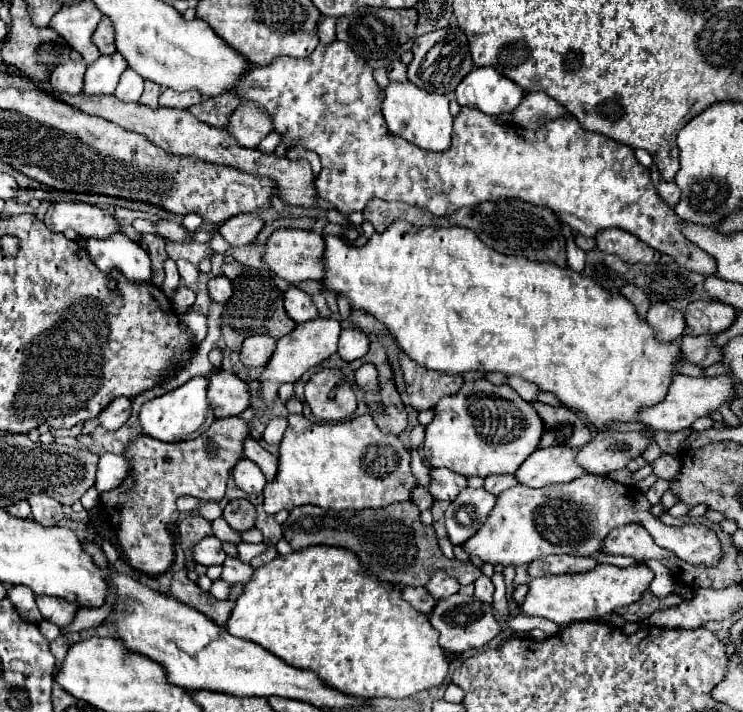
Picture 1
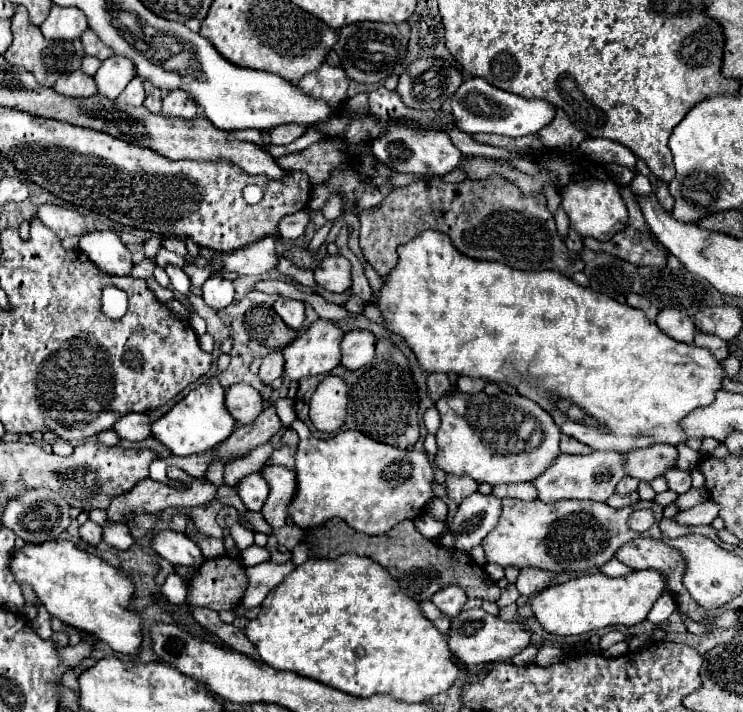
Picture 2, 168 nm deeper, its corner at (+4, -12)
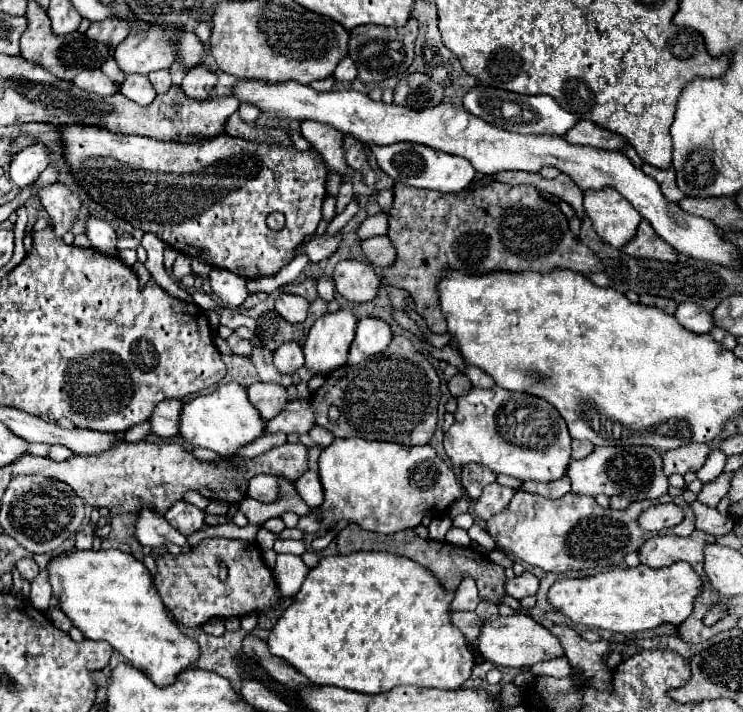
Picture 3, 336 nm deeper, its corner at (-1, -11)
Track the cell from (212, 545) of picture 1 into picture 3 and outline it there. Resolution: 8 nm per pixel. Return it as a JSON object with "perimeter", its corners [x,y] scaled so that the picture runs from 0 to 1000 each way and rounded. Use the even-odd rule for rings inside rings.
{"perimeter":[[[198,709],[187,721],[182,751],[184,751],[187,763],[198,765],[198,768],[222,768],[225,763],[236,763],[246,771],[252,765],[252,757],[246,751],[241,751],[241,746],[236,746],[225,735],[222,726],[209,723],[203,718],[203,712],[198,712]]]}

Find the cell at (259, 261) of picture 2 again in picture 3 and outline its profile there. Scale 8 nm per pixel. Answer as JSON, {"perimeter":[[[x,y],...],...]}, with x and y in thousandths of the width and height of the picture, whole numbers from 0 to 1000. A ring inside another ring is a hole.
{"perimeter":[[[437,330],[424,333],[424,336],[419,336],[419,338],[405,341],[405,344],[400,347],[400,353],[397,353],[397,361],[413,358],[413,361],[416,361],[419,367],[424,367],[424,369],[427,369],[427,367],[435,367],[435,364],[445,361],[445,355],[454,350],[456,338],[459,338],[459,333],[454,333],[454,330],[448,330],[448,333],[437,333]]]}

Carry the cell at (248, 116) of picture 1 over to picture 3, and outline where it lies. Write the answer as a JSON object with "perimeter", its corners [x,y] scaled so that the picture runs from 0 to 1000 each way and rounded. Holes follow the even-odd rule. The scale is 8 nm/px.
{"perimeter":[[[405,173],[405,190],[429,212],[435,226],[451,237],[456,246],[464,243],[464,226],[462,226],[462,190],[456,184],[448,184],[448,178],[437,178],[435,173]]]}

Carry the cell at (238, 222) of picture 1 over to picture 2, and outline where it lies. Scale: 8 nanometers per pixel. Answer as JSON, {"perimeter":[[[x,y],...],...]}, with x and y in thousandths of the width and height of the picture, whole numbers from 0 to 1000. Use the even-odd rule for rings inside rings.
{"perimeter":[[[409,292],[404,295],[401,301],[390,301],[385,306],[380,306],[377,317],[374,317],[374,326],[380,329],[382,337],[396,337],[396,334],[404,334],[417,312],[417,301],[420,295],[417,292]]]}

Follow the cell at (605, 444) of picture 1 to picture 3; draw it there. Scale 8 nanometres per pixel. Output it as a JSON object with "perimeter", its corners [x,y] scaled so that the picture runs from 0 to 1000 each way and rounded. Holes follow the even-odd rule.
{"perimeter":[[[927,622],[906,633],[892,636],[892,664],[900,670],[906,664],[922,667],[925,662],[941,662],[949,650],[954,628],[946,622]]]}

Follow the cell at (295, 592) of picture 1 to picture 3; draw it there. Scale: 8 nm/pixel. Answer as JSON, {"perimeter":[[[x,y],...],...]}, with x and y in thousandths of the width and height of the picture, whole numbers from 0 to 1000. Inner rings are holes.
{"perimeter":[[[502,774],[432,782],[429,794],[413,805],[413,810],[408,816],[408,824],[397,836],[389,855],[384,855],[381,864],[367,878],[367,883],[362,889],[362,897],[359,897],[359,906],[362,906],[362,914],[370,923],[384,926],[392,937],[397,937],[405,948],[410,948],[424,962],[451,962],[451,965],[472,968],[472,971],[480,971],[480,973],[518,973],[518,971],[526,971],[529,965],[537,965],[537,962],[585,965],[585,968],[596,968],[596,971],[618,968],[631,954],[634,940],[639,934],[639,923],[637,923],[634,912],[629,909],[626,895],[604,875],[604,858],[607,858],[604,847],[607,847],[607,841],[610,841],[610,833],[596,830],[594,822],[588,819],[588,813],[577,802],[572,802],[567,794],[561,794],[559,788],[553,788],[548,782],[537,782],[537,779],[526,779],[526,777],[502,777]]]}

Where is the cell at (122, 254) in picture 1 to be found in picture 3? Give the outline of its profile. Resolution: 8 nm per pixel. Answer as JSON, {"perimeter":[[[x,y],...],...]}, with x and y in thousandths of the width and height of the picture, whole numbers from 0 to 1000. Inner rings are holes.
{"perimeter":[[[120,305],[114,327],[117,327],[125,350],[131,350],[131,353],[136,353],[141,358],[157,353],[157,327],[147,313]]]}

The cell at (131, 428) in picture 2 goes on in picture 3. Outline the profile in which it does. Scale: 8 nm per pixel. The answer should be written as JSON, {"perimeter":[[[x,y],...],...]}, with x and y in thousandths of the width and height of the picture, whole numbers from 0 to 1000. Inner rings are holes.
{"perimeter":[[[241,560],[217,563],[201,586],[203,608],[211,614],[219,614],[219,617],[238,611],[238,588],[241,588],[244,569],[246,569],[246,563],[241,563]]]}

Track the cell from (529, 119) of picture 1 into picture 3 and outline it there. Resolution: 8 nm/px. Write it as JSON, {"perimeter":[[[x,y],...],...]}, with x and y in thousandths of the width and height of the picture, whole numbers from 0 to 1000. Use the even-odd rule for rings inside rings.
{"perimeter":[[[779,170],[774,178],[769,178],[760,190],[760,198],[769,204],[793,204],[801,209],[814,209],[814,212],[828,212],[836,209],[844,198],[822,184],[814,184],[812,178],[803,178],[795,170]]]}

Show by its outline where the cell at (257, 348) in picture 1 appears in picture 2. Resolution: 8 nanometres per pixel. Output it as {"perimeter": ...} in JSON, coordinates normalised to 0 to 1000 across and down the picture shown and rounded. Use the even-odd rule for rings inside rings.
{"perimeter":[[[369,492],[363,497],[355,500],[353,506],[353,514],[350,514],[350,531],[355,537],[366,537],[371,531],[380,531],[382,525],[382,500],[380,500],[380,492]]]}

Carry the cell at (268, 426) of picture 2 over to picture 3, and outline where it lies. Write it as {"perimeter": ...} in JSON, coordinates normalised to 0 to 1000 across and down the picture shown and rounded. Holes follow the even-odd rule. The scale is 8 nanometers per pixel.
{"perimeter":[[[405,560],[405,563],[389,563],[373,586],[367,586],[365,591],[357,594],[357,611],[365,608],[400,608],[408,611],[413,608],[419,600],[424,597],[421,591],[421,574],[416,560]]]}

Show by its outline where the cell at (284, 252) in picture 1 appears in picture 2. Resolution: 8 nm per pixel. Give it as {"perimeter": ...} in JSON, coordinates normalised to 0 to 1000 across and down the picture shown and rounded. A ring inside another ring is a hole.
{"perimeter":[[[439,360],[431,374],[425,374],[425,396],[452,413],[460,413],[474,404],[471,390],[471,368],[463,360]]]}

